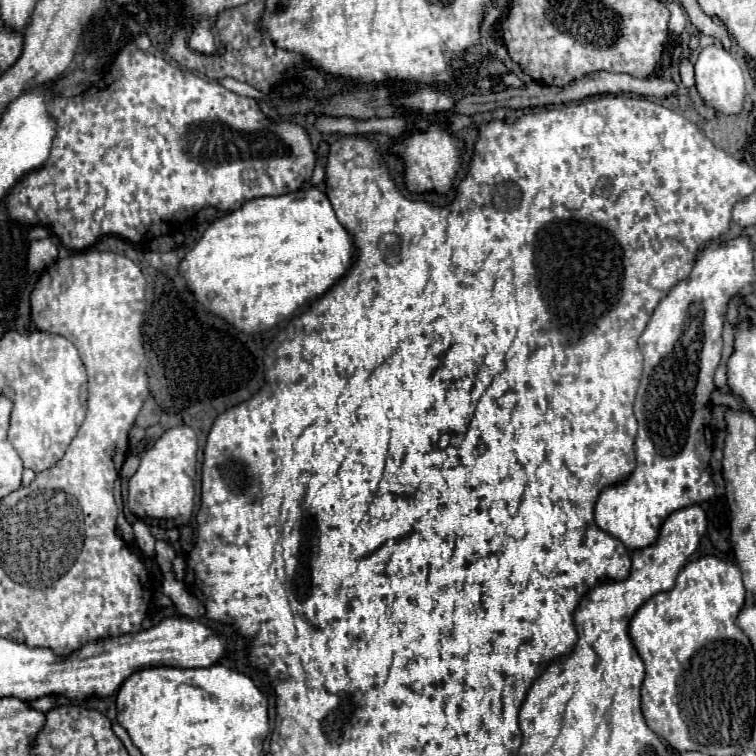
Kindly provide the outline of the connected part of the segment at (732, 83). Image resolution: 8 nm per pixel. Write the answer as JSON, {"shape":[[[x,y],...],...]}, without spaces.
{"shape":[[[712,44],[704,48],[694,64],[696,70],[696,90],[702,96],[704,104],[714,108],[720,114],[734,116],[742,112],[744,104],[744,76],[738,62],[722,48],[722,44]]]}

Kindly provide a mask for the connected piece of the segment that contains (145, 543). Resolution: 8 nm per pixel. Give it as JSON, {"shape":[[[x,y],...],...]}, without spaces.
{"shape":[[[138,520],[138,522],[134,524],[134,536],[136,536],[136,544],[138,544],[140,552],[142,552],[146,558],[154,558],[154,556],[156,556],[156,554],[154,554],[154,536],[150,534],[150,528],[148,528],[142,520]]]}

